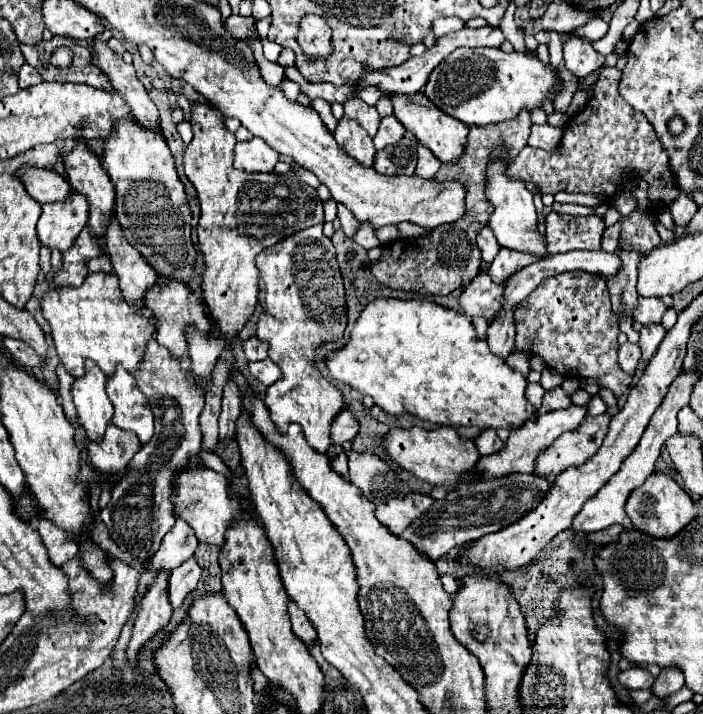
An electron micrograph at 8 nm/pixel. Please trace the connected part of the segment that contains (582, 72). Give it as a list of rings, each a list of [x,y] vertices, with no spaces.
[[[565,33],[561,43],[563,43],[563,61],[575,77],[587,77],[595,69],[603,67],[603,55],[599,55],[593,49],[593,43],[587,37]]]

